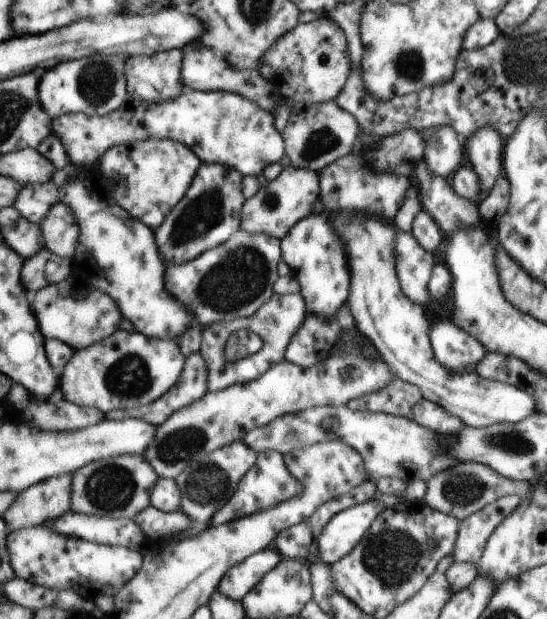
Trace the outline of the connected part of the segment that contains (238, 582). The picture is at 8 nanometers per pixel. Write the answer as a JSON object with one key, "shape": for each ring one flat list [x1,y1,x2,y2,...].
{"shape":[[276,549,264,550,248,557,241,564,230,568,218,586,217,592,224,597,241,601,241,599,260,583,260,580,272,571,281,559]]}

